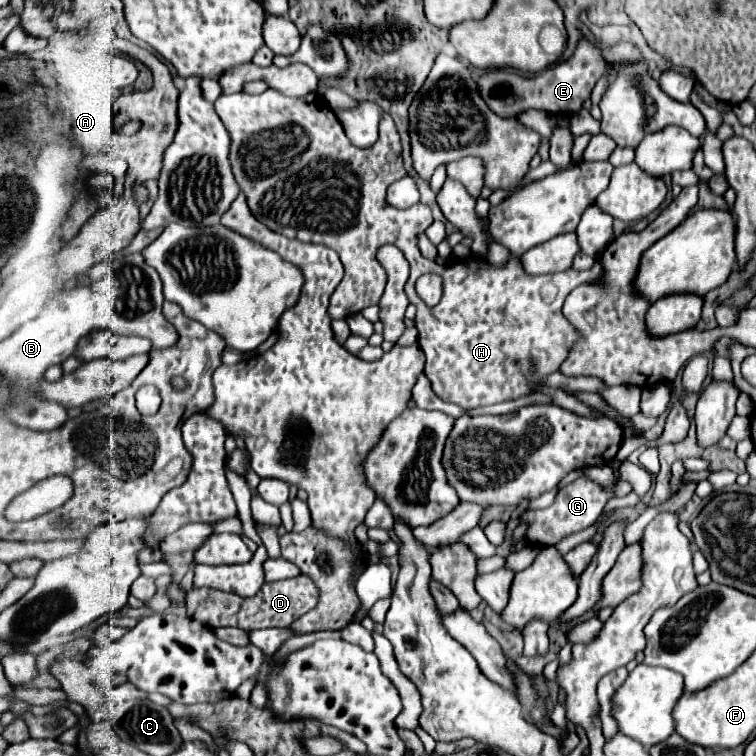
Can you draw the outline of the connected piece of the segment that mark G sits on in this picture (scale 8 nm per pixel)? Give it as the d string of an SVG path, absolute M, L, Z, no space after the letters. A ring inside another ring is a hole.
M578 476L574 482L566 484L564 488L560 488L556 500L552 506L542 508L542 510L526 510L520 516L520 524L526 524L526 538L534 548L546 548L546 546L554 546L558 544L562 538L580 532L588 526L592 526L600 514L604 512L606 502L617 495L616 488L604 488L600 484L596 484L594 480L586 478L586 476Z

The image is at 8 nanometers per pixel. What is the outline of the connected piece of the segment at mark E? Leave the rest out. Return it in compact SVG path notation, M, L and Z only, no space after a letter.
M580 42L576 54L572 54L570 60L558 62L540 74L532 74L524 78L516 72L494 70L482 74L476 82L478 82L480 96L484 98L488 108L502 118L518 118L526 110L542 110L556 116L572 116L582 110L584 100L590 98L594 84L604 74L604 68L606 64L600 58L600 54L596 54L596 46L588 46L588 42Z

